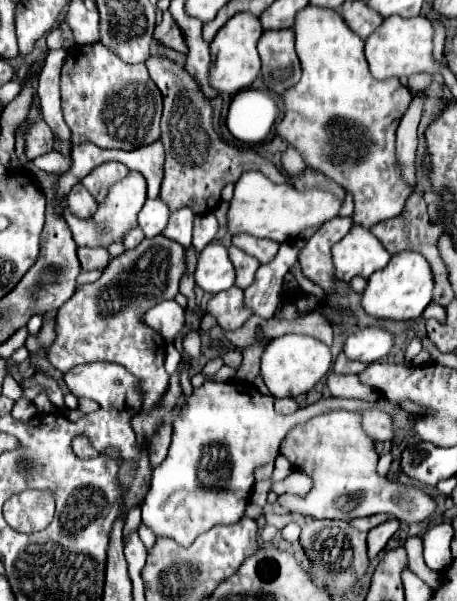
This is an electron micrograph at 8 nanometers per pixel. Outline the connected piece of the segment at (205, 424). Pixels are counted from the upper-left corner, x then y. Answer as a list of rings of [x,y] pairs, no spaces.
[[[206,382],[194,390],[188,402],[180,408],[178,418],[172,428],[172,444],[166,460],[154,468],[152,472],[152,488],[142,504],[142,522],[156,536],[170,536],[182,546],[190,546],[202,532],[210,530],[216,524],[238,522],[244,516],[244,508],[248,502],[248,494],[254,486],[254,470],[258,466],[270,464],[278,456],[278,448],[290,428],[306,422],[308,418],[322,414],[326,410],[346,408],[352,412],[360,412],[372,408],[372,402],[362,400],[342,400],[342,398],[322,398],[312,406],[302,406],[296,414],[284,416],[274,410],[274,398],[270,394],[262,394],[254,384],[246,382]]]

